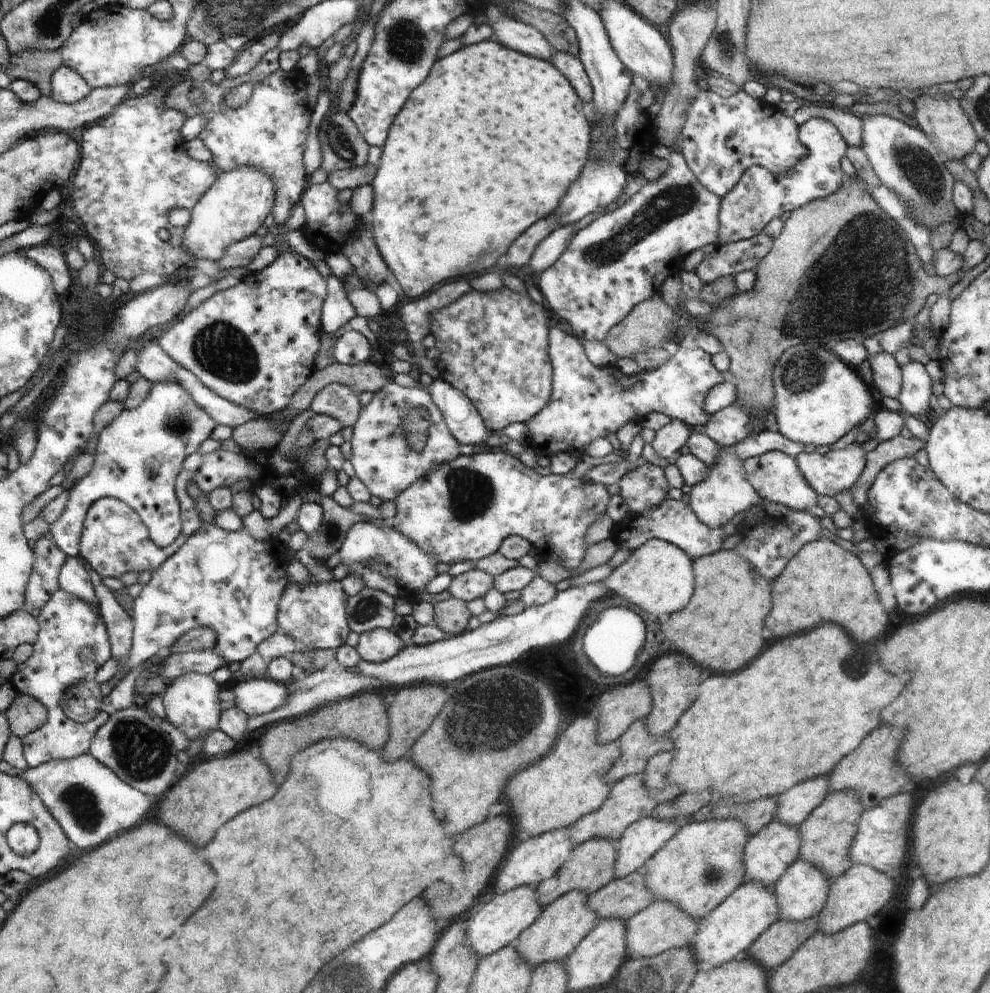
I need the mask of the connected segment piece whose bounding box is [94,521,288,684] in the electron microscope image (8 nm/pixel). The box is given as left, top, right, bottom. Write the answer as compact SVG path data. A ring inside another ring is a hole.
M204 521L198 530L190 535L188 542L169 556L151 575L148 584L142 588L133 605L133 643L125 658L120 662L110 657L96 672L95 683L109 683L119 675L126 675L140 664L145 664L160 648L167 649L177 642L186 631L203 628L215 632L213 651L223 658L226 665L244 662L256 654L257 648L276 632L276 612L279 611L280 596L287 588L286 568L282 560L287 558L280 547L284 546L272 538L257 539L244 526L237 531L227 531L214 523Z

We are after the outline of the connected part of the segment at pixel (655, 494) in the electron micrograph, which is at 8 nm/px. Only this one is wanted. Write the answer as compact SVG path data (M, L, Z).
M649 460L646 464L628 471L618 483L619 495L628 504L629 510L637 513L663 503L669 490L665 469L657 467Z

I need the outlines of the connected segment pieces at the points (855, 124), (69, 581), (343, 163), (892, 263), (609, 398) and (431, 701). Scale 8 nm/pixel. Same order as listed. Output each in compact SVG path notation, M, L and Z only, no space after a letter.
M804 103L796 110L793 119L798 125L801 125L812 117L818 117L835 124L841 135L849 141L851 147L861 148L864 138L862 136L863 126L860 117L851 112L843 112L838 106Z
M81 556L68 558L60 574L60 589L98 606L91 576L84 562Z
M344 111L323 118L318 131L320 166L328 176L342 169L361 169L367 162L370 145Z
M857 177L850 179L832 195L810 201L804 207L793 210L783 222L780 236L773 240L770 252L756 268L755 287L727 298L721 305L712 308L709 316L697 318L696 332L715 335L728 353L731 362L729 370L734 374L737 398L747 410L772 411L775 398L774 368L782 352L792 344L806 336L854 336L858 341L863 341L905 321L914 321L915 316L926 307L926 298L930 294L948 294L951 286L968 271L968 268L963 267L958 274L928 276L906 231L871 197L864 182L857 180Z
M558 327L549 329L549 356L553 365L553 396L542 410L534 415L532 420L527 420L532 434L532 446L539 454L552 456L558 452L569 452L580 458L585 454L585 448L595 438L604 437L609 432L615 433L627 422L636 420L636 416L644 419L649 412L659 412L668 415L671 419L678 419L686 424L705 425L712 414L704 408L706 398L714 387L724 382L724 373L715 367L713 357L700 347L683 343L677 348L667 364L652 371L638 371L638 374L627 375L616 364L594 368L584 354L582 344L564 334Z
M420 683L410 687L402 688L396 695L390 697L389 706L390 716L390 740L385 744L384 752L386 756L390 756L390 760L398 760L398 758L410 758L412 756L412 744L416 742L418 736L422 736L428 726L432 724L432 720L438 716L443 710L448 694L444 690L446 686L433 685L430 683Z

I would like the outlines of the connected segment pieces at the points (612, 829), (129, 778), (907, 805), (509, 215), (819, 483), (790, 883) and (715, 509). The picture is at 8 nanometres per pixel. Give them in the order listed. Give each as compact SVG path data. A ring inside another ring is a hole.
M642 773L625 776L612 784L609 798L598 810L589 812L588 815L581 816L577 820L570 831L571 839L575 847L585 840L598 836L608 836L614 842L624 835L632 824L641 818L652 816L657 807L658 802L651 797L649 790L645 787L645 778Z
M134 705L112 712L111 718L92 740L89 754L117 773L126 784L146 795L164 794L172 786L174 772L178 768L178 752L174 750L170 736L144 710Z
M906 793L889 796L872 808L864 810L859 820L858 832L850 842L851 864L867 864L887 875L892 870L898 870L908 852L910 814L912 814L912 796Z
M490 39L475 45L463 46L433 64L428 78L412 92L403 110L391 124L382 147L380 166L370 184L374 189L374 200L368 218L374 242L390 270L393 283L400 292L414 297L414 300L410 300L402 307L401 320L406 329L408 342L412 346L412 352L414 352L412 354L413 362L420 366L419 372L424 371L433 379L438 378L438 369L434 367L434 360L426 359L426 349L420 346L420 341L424 336L430 334L429 316L431 312L452 304L470 290L468 282L456 282L456 280L462 280L462 276L478 276L482 272L490 272L490 268L498 268L498 265L504 264L512 244L537 220L552 215L569 192L571 185L581 178L581 172L585 168L591 152L592 132L588 113L582 96L575 91L570 81L551 61L528 56L509 49L498 40Z
M854 443L840 450L830 450L824 454L813 451L803 451L795 456L801 472L805 475L810 488L818 495L834 496L842 490L850 490L865 470L866 453L860 445Z
M798 858L772 885L777 896L779 919L801 921L802 919L818 916L825 908L827 899L830 896L831 884L829 876L824 871L821 871L820 867L810 861Z
M720 447L717 461L709 467L709 473L701 483L691 488L690 503L697 519L709 527L722 527L738 513L747 513L761 503L761 496L747 479L744 460L740 459L732 447Z

